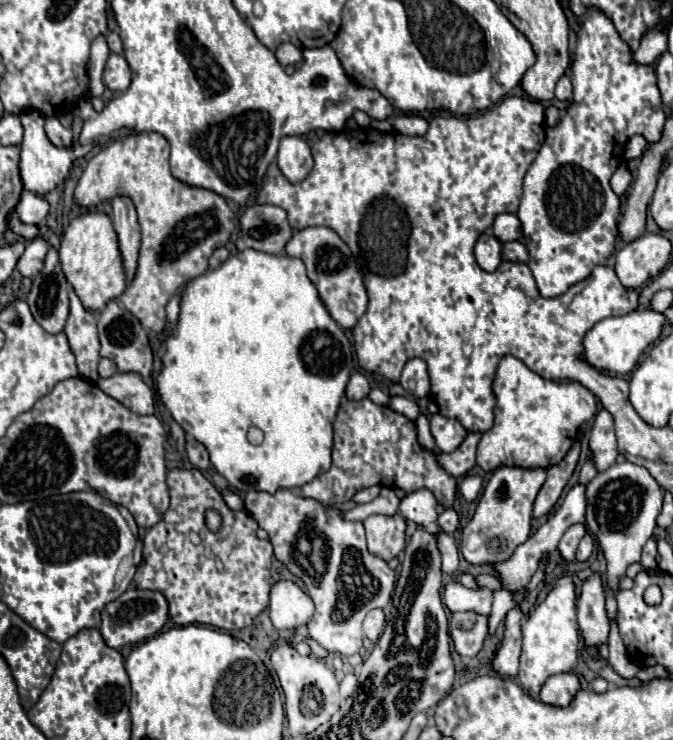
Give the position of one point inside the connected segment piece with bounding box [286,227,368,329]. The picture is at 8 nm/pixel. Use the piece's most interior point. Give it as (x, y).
(331, 267)

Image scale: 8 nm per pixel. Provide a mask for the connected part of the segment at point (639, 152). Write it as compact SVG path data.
M630 137L626 147L624 147L624 157L626 159L634 159L634 157L642 157L644 151L648 149L648 143L644 137Z

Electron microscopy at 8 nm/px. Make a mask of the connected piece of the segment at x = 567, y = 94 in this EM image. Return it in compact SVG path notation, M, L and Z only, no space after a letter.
M564 75L558 85L556 85L556 99L560 101L570 101L572 99L572 81L568 75Z

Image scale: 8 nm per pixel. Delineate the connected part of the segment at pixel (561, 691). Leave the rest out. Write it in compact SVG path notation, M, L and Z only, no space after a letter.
M574 673L552 675L540 691L540 701L556 707L568 707L580 689L580 679Z

